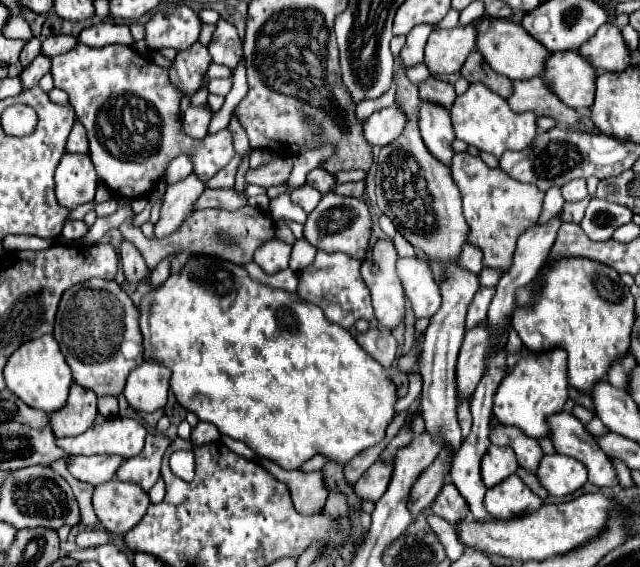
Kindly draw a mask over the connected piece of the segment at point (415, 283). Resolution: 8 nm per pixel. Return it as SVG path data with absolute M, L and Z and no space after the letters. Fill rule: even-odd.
M399 258L397 274L403 282L403 290L411 302L415 318L431 318L441 306L441 292L435 284L431 270L419 258Z

